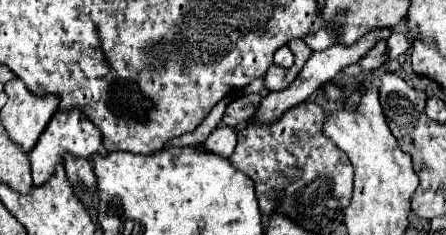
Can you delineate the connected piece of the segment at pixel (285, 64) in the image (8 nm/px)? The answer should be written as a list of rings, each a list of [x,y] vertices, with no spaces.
[[[287,45],[274,54],[274,64],[283,68],[289,68],[294,64],[294,55]]]

